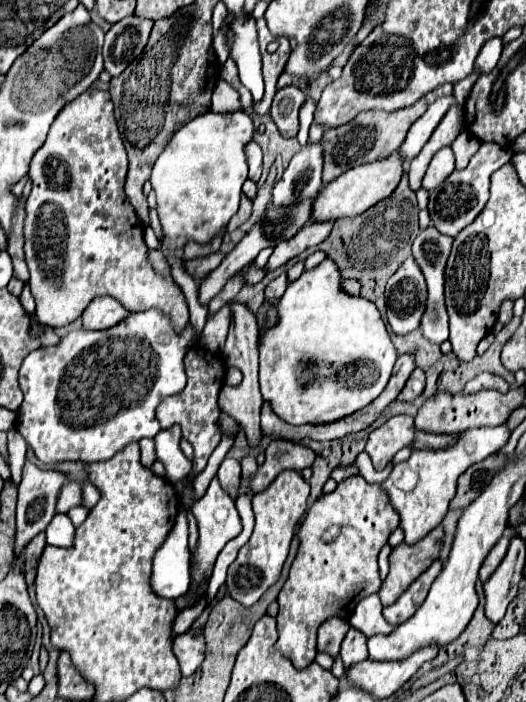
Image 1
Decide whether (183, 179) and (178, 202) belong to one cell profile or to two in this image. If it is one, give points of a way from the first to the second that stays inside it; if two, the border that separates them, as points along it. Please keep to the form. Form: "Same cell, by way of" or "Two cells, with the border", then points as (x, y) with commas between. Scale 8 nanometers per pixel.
Same cell, by way of (175, 191)

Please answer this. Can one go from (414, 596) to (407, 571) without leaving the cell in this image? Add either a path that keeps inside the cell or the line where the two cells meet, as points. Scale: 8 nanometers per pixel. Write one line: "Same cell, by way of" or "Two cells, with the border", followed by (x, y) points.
Two cells, with the border (389, 606), (399, 599), (400, 594), (403, 594), (404, 590), (407, 590), (407, 587), (421, 573), (424, 573), (424, 570), (427, 570), (433, 561)

